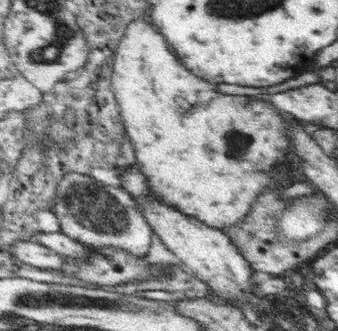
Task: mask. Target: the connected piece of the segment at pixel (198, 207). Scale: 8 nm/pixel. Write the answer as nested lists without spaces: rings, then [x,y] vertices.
[[[141,16],[135,21],[127,23],[124,36],[122,36],[120,44],[118,44],[116,56],[112,60],[114,62],[114,72],[112,72],[111,88],[115,95],[115,101],[118,107],[120,107],[123,130],[125,130],[126,135],[132,143],[137,166],[139,166],[141,173],[146,177],[146,181],[148,181],[150,193],[158,199],[158,202],[167,204],[179,210],[182,214],[192,216],[196,220],[215,229],[234,226],[238,220],[242,220],[250,212],[250,208],[256,202],[257,197],[275,182],[272,170],[285,165],[286,167],[293,167],[288,158],[288,154],[290,154],[290,139],[288,139],[289,124],[287,124],[287,120],[279,114],[279,110],[271,102],[264,99],[250,99],[250,97],[246,96],[220,94],[216,85],[202,78],[197,78],[190,70],[187,70],[179,62],[179,59],[170,52],[164,35],[158,32],[152,24],[146,23]]]

